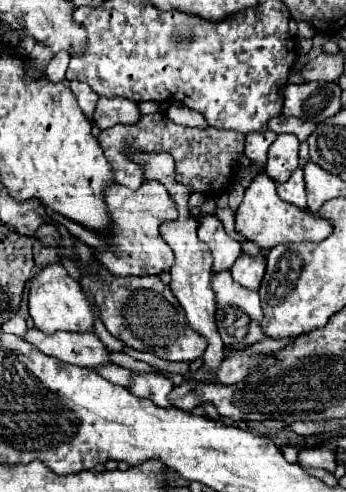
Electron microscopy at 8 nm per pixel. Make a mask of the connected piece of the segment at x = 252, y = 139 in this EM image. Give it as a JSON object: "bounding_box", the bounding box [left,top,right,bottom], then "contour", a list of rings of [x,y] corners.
{"bounding_box":[244,131,276,165],"contour":[[[264,131],[264,133],[248,133],[246,135],[246,147],[244,147],[244,155],[256,163],[256,165],[264,165],[266,163],[266,155],[268,155],[268,147],[274,143],[276,133],[272,131]]]}

